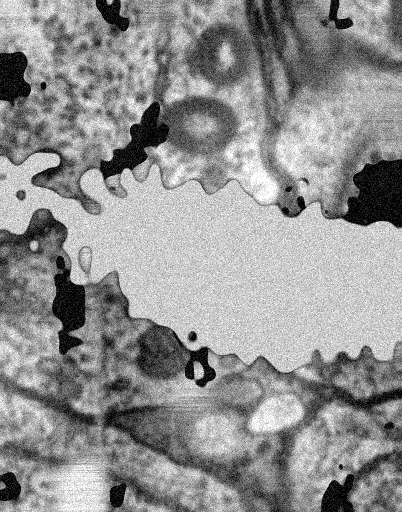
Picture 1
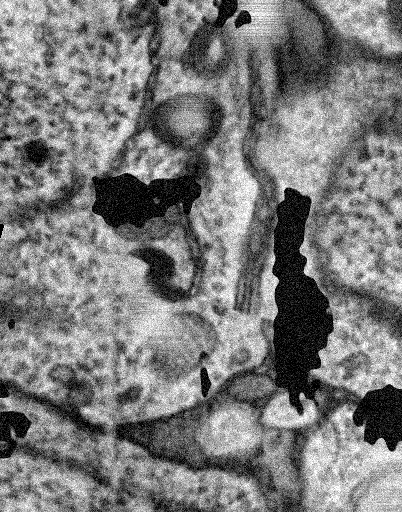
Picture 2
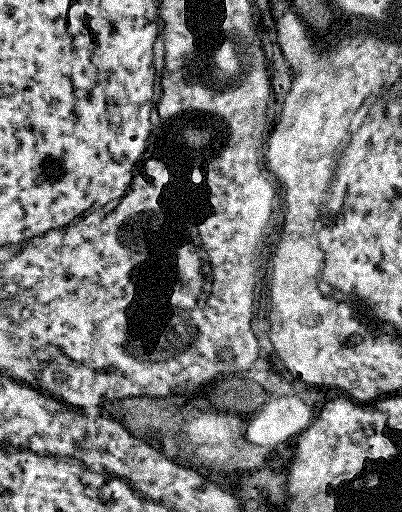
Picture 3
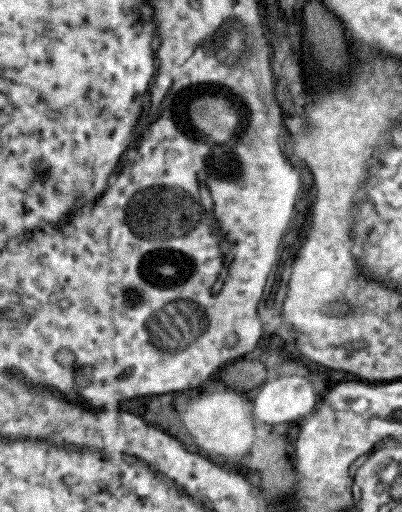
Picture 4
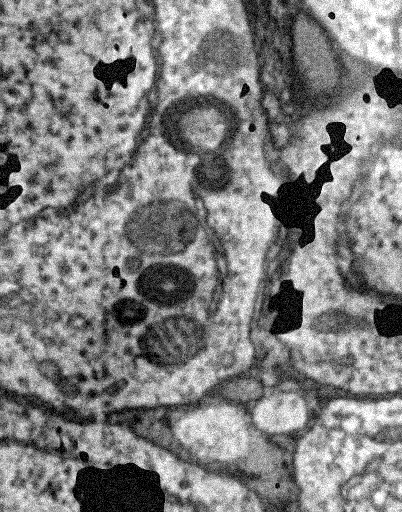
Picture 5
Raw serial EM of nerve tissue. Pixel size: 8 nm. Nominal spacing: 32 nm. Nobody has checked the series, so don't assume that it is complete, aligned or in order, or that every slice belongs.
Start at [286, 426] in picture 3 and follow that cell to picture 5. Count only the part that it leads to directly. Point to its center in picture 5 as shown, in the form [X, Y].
[283, 413]

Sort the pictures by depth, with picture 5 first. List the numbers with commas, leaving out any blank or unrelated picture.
5, 4, 2, 1, 3

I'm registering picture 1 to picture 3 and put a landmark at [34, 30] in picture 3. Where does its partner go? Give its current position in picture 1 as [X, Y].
[26, 34]

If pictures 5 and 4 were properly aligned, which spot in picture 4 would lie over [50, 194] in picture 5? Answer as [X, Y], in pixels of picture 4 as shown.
[45, 205]

